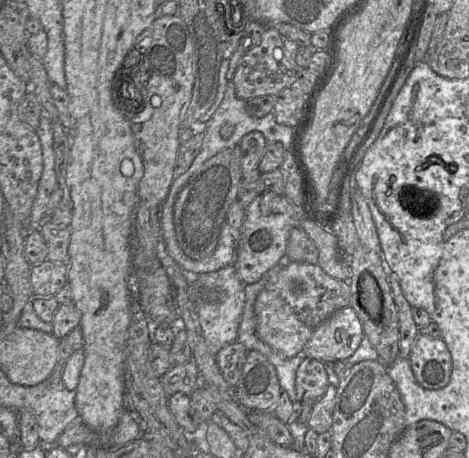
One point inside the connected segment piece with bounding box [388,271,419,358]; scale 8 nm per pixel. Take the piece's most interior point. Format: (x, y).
(408, 330)

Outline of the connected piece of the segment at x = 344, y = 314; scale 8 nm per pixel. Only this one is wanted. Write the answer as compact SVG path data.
M349 305L335 311L315 329L302 354L321 362L344 360L356 351L363 337L362 324Z

